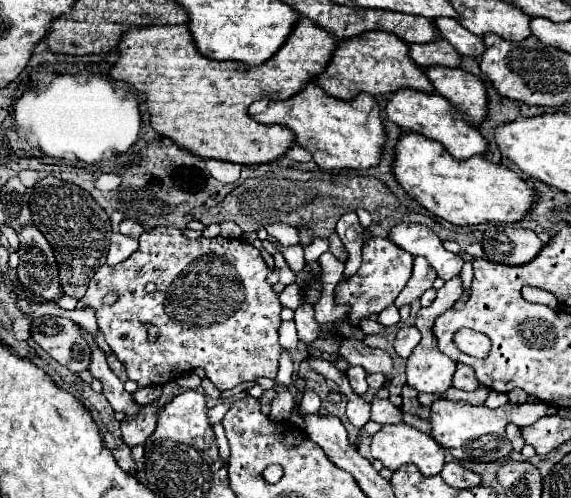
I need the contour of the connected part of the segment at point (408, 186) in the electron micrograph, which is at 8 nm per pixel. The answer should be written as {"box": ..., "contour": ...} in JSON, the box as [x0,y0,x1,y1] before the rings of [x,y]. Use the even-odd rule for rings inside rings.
{"box":[392,132,534,226],"contour":[[[406,132],[394,148],[392,172],[404,192],[428,212],[454,226],[474,226],[482,222],[518,222],[534,204],[534,188],[516,172],[492,164],[482,156],[458,160],[448,150],[422,134]]]}

